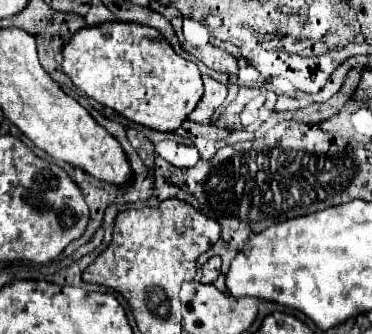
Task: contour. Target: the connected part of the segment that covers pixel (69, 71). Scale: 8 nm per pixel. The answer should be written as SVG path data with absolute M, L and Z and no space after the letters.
M102 22L98 26L84 26L64 44L62 70L74 82L76 88L84 90L96 102L116 110L130 122L142 124L158 132L174 132L188 114L196 108L202 98L202 78L194 62L178 56L170 42L158 30L136 22Z

